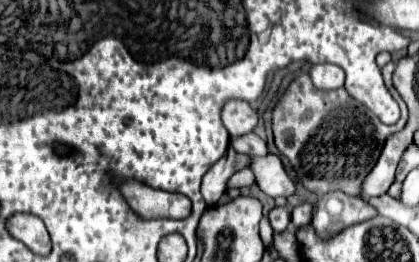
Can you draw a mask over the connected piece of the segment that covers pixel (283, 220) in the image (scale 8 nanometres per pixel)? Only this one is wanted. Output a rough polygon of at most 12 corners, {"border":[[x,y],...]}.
{"border":[[274,207],[268,219],[274,233],[286,231],[290,211],[286,207]]}

